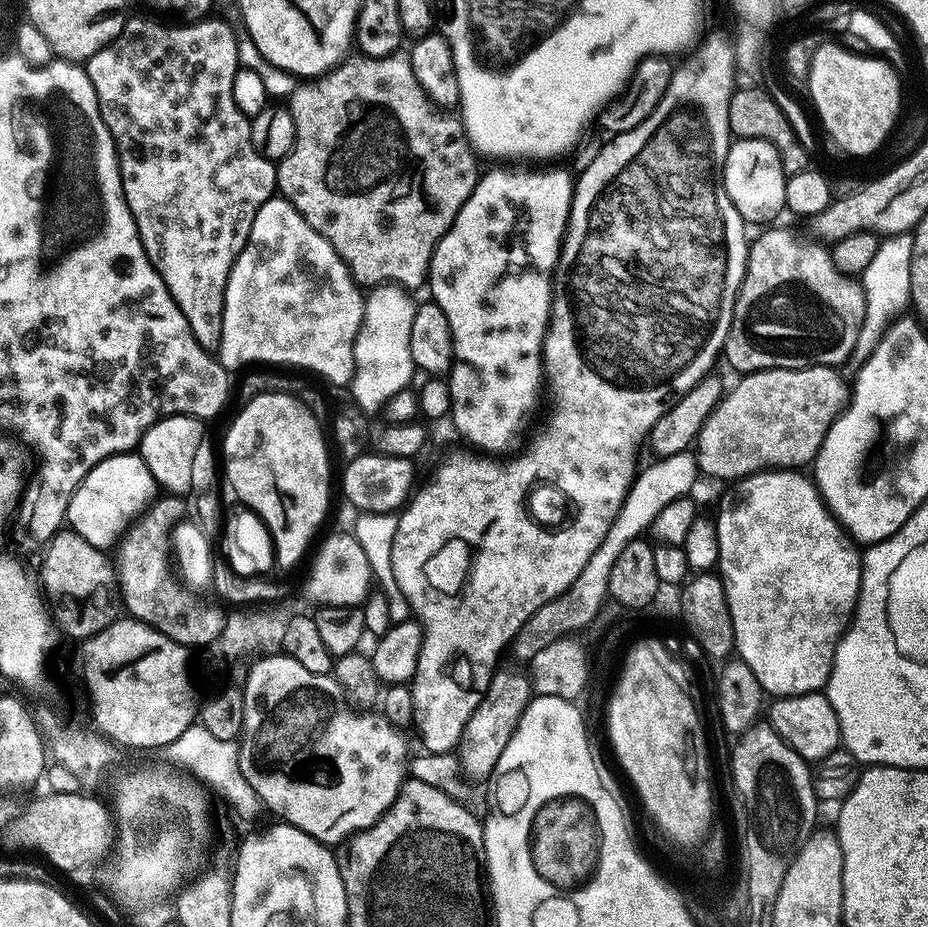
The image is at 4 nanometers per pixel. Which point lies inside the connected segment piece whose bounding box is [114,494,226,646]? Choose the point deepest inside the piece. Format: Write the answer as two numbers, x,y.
153,594

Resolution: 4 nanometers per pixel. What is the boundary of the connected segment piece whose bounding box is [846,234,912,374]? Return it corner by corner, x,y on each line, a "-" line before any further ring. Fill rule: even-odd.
901,234
899,236
886,236
880,240
878,250
874,258
870,261
870,266
866,266
862,277
862,287
864,290
864,321
862,330
858,330
858,342
852,351
846,368
849,373
859,372
865,362
874,354
878,342
884,337
884,332
889,328
893,320
901,315
900,312
905,307
909,307
912,299
910,290
910,262
912,261
912,236

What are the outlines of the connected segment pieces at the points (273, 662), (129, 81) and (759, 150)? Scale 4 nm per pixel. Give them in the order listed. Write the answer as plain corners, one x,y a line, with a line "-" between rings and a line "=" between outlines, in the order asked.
264,654
260,660
248,672
248,681
242,684
244,693
244,731
238,740
240,749
240,765
242,774
246,774
246,782
254,790
254,794
259,798
261,805
273,812
273,817
279,818
285,824
292,824
298,830
310,834
315,840
329,846
336,846
336,843
347,841
353,833
361,832
368,828
388,809
394,802
400,787
404,785
406,779
406,757
409,755
408,748
404,745
403,731
393,728
392,724
382,714
375,714
368,710
361,711
359,714
353,705
349,704
344,689
340,687
336,677
329,674
310,674
310,670
304,669
299,662
294,662
294,658
283,654
=
136,16
125,19
124,28
118,34
118,38
114,38
102,50
98,50
98,54
94,54
86,62
86,71
90,82
94,86
94,90
98,94
98,106
100,107
100,117
106,122
106,126
112,135
112,141
116,143
116,157
120,160
120,177
122,178
122,190
126,198
126,206
130,206
130,214
134,218
134,222
138,226
138,234
142,246
146,250
146,254
150,258
150,262
154,266
154,270
162,278
162,282
166,286
166,290
170,290
170,294
174,298
174,302
178,306
178,310
182,310
182,314
186,318
186,322
190,322
190,334
194,334
194,338
198,338
198,346
202,346
206,351
215,353
219,349
222,342
222,318
224,317
224,295
226,294
226,286
230,278
230,270
234,266
234,262
238,258
238,254
246,246
248,235
250,234
250,226
254,226
254,218
258,214
258,210
265,202
271,200
274,193
277,191
276,187
276,164
262,156
259,150
254,146
252,141
252,121
249,117
242,114
242,110
238,110
238,106
234,102
234,74
238,67
236,55
239,54
240,48
236,45
236,36
232,33
232,28
224,20
210,20
211,18
198,19
195,22
180,22
182,24
175,28
172,24
159,24
156,20
143,20
142,17
=
736,138
729,143
722,169
722,183
730,202
734,202
738,214
749,225
767,225
772,222
767,220
785,211
787,181
779,152
768,140

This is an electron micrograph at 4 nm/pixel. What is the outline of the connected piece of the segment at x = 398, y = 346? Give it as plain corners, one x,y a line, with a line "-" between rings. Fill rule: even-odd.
391,282
377,284
365,295
364,317
354,341
354,366
356,369
350,385
351,399
363,412
379,413
391,396
398,394
413,383
411,380
414,365
410,354
410,325
414,322
417,301
411,300
408,296
411,295
405,289

